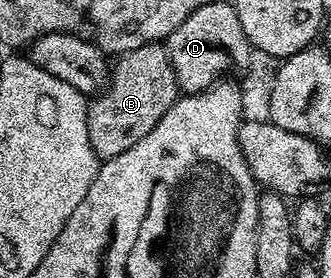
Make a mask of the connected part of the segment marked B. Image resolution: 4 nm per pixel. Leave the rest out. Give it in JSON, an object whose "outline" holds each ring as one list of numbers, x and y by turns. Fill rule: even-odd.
{"outline":[[162,42,144,44,132,52,121,55,113,63,109,86,97,95,86,108,88,140,99,159,105,160,112,156,120,156,120,152,128,152,128,148,132,148,132,144,136,144,136,140,148,136,148,132,152,132,152,128,156,128,156,124,160,124,164,112,168,112,168,108,172,108,172,104,178,97,180,97,180,91,174,70,170,67,170,53,166,51]]}

